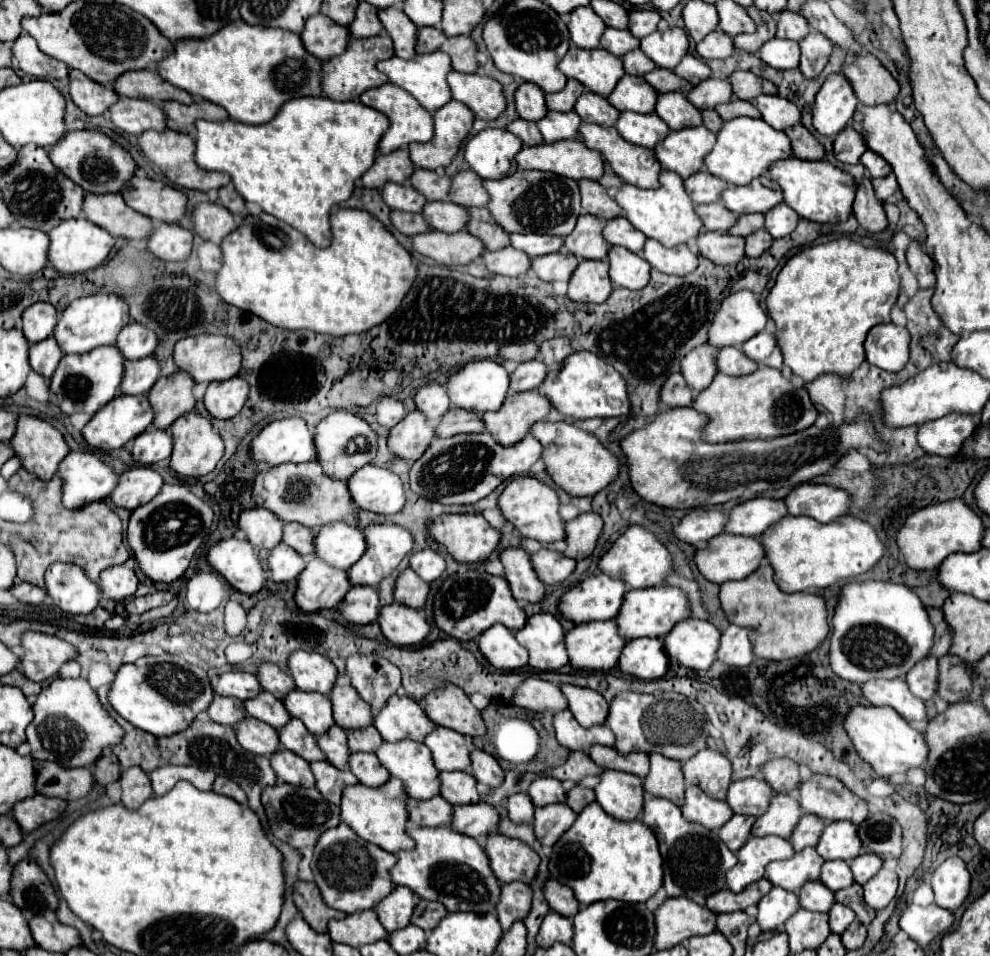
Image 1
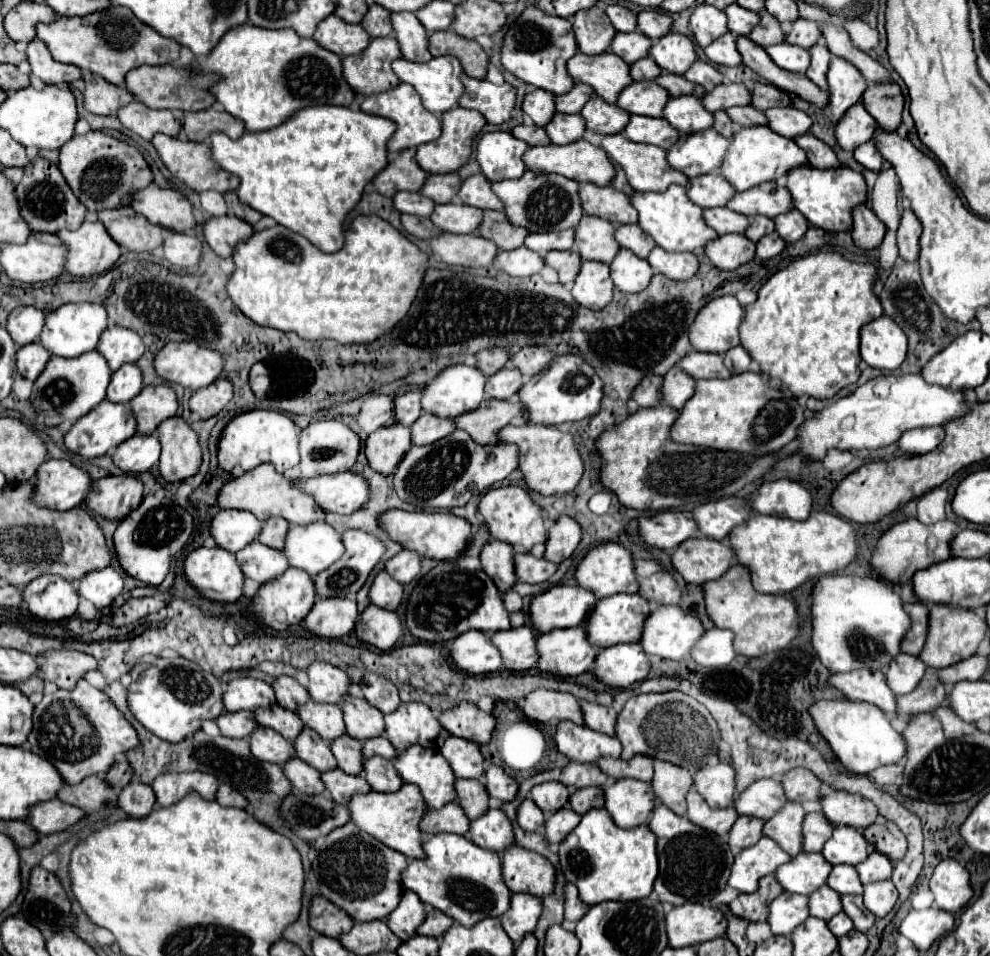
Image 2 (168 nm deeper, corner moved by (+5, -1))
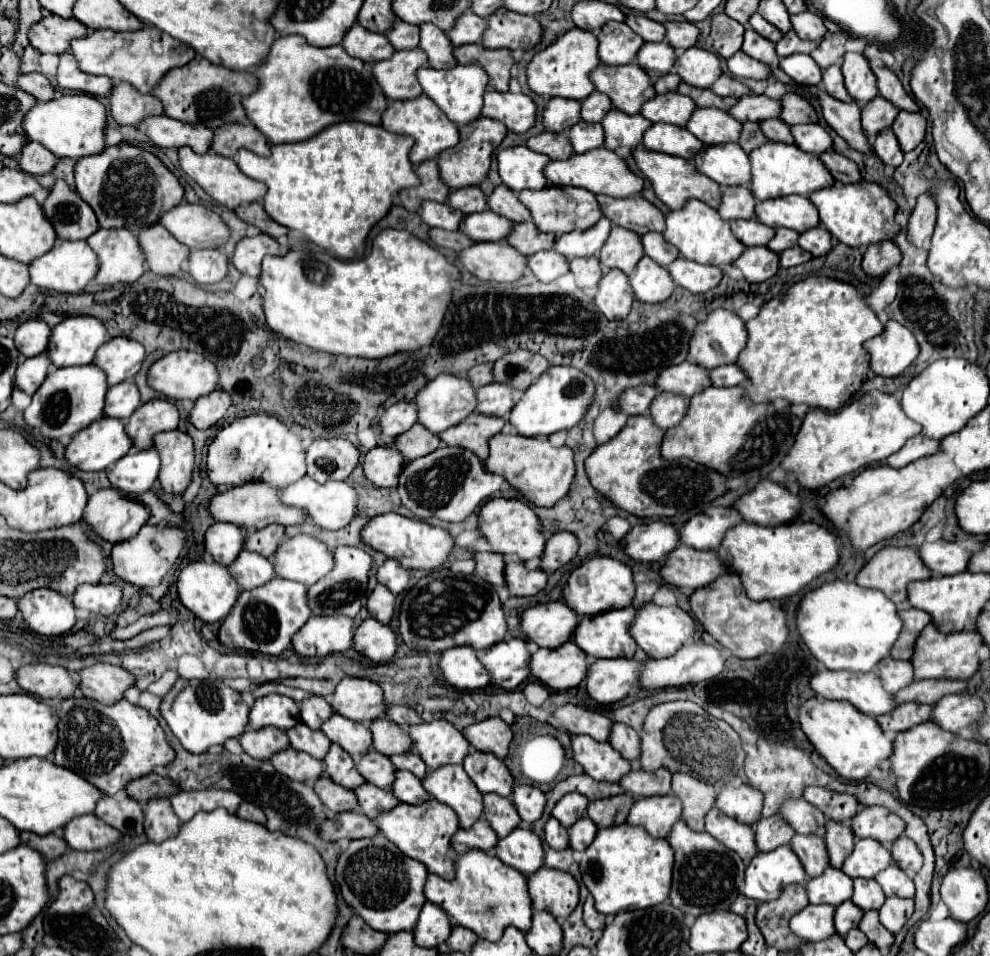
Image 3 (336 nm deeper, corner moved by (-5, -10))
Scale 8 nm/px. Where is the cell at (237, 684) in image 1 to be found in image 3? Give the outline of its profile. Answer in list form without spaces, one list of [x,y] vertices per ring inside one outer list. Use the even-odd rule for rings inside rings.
[[[267,695],[267,697],[257,699],[249,715],[251,731],[259,731],[269,725],[287,731],[299,723],[301,723],[299,705],[285,695]]]

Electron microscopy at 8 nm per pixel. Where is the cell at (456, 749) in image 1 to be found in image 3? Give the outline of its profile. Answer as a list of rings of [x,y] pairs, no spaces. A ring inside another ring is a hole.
[[[471,751],[465,757],[465,771],[471,781],[477,785],[481,793],[497,793],[503,797],[511,795],[511,787],[515,785],[513,775],[509,773],[507,765],[491,753]]]

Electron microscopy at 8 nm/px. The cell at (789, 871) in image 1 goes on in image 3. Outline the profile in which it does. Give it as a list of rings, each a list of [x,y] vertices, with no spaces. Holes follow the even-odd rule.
[[[829,867],[821,877],[811,879],[805,889],[811,903],[827,903],[837,907],[839,903],[851,899],[853,879],[843,875],[841,869]]]

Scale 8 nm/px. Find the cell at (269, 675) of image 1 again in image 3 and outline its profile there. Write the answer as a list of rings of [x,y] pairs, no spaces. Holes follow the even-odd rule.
[[[317,695],[301,701],[299,709],[301,709],[301,719],[311,729],[321,729],[321,725],[329,719],[329,715],[335,713],[333,707],[325,701],[325,697],[317,697]]]

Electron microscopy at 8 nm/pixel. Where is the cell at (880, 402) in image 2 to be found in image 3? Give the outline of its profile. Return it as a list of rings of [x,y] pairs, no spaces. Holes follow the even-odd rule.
[[[869,391],[835,413],[821,409],[809,411],[801,423],[791,451],[787,453],[787,459],[781,463],[781,469],[793,473],[793,479],[801,487],[819,489],[837,477],[887,459],[891,453],[899,451],[909,437],[919,433],[921,425],[903,415],[895,395]]]

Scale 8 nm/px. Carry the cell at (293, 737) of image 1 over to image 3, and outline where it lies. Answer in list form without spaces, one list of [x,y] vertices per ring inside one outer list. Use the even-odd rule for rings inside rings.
[[[331,745],[331,749],[329,749],[329,753],[327,753],[327,757],[325,757],[325,773],[335,781],[335,783],[339,783],[339,785],[343,785],[343,787],[347,787],[347,789],[355,789],[355,787],[359,787],[359,785],[363,785],[363,783],[367,783],[361,775],[359,775],[359,771],[357,771],[357,767],[355,767],[355,761],[351,759],[351,755],[347,753],[347,751],[343,751],[339,745]]]

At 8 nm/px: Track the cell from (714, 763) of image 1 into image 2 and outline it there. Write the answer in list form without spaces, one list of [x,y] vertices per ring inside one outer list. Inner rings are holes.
[[[719,762],[719,764],[715,764],[715,766],[705,764],[705,766],[701,766],[701,768],[695,772],[695,776],[693,776],[693,786],[695,786],[695,790],[705,798],[705,802],[707,802],[711,808],[725,808],[725,806],[729,806],[729,804],[733,802],[733,798],[735,798],[735,770],[733,770],[729,764],[725,764],[725,762]]]

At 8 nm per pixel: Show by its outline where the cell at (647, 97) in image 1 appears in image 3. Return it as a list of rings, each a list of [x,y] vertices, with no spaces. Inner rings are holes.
[[[665,93],[649,99],[641,107],[641,115],[653,123],[663,121],[663,123],[685,127],[695,109],[697,107],[693,99],[687,99],[685,95],[679,95],[679,93]]]

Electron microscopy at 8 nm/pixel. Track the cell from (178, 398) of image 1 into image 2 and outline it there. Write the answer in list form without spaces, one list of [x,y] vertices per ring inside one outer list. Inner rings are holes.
[[[169,384],[161,386],[145,386],[131,402],[133,414],[137,418],[137,432],[153,434],[157,426],[175,416],[177,412],[177,394]]]

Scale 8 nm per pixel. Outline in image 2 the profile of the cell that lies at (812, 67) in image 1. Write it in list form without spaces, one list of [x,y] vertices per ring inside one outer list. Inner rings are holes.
[[[817,42],[815,46],[809,48],[809,54],[811,54],[811,66],[809,66],[809,70],[805,72],[805,76],[807,76],[811,82],[815,82],[819,88],[827,88],[825,74],[827,74],[829,60],[831,60],[829,48],[825,46],[825,42]]]

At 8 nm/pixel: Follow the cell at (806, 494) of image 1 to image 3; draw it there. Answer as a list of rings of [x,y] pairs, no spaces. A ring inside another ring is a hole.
[[[773,481],[757,483],[755,489],[743,493],[733,503],[733,507],[739,509],[743,521],[757,525],[789,523],[801,513],[799,497],[793,495],[787,487]]]

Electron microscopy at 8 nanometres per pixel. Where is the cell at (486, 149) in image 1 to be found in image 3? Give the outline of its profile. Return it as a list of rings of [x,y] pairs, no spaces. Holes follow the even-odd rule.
[[[525,145],[509,147],[497,153],[499,175],[503,183],[519,193],[523,189],[543,189],[547,187],[547,177],[543,173],[551,159],[547,155],[535,153]]]

